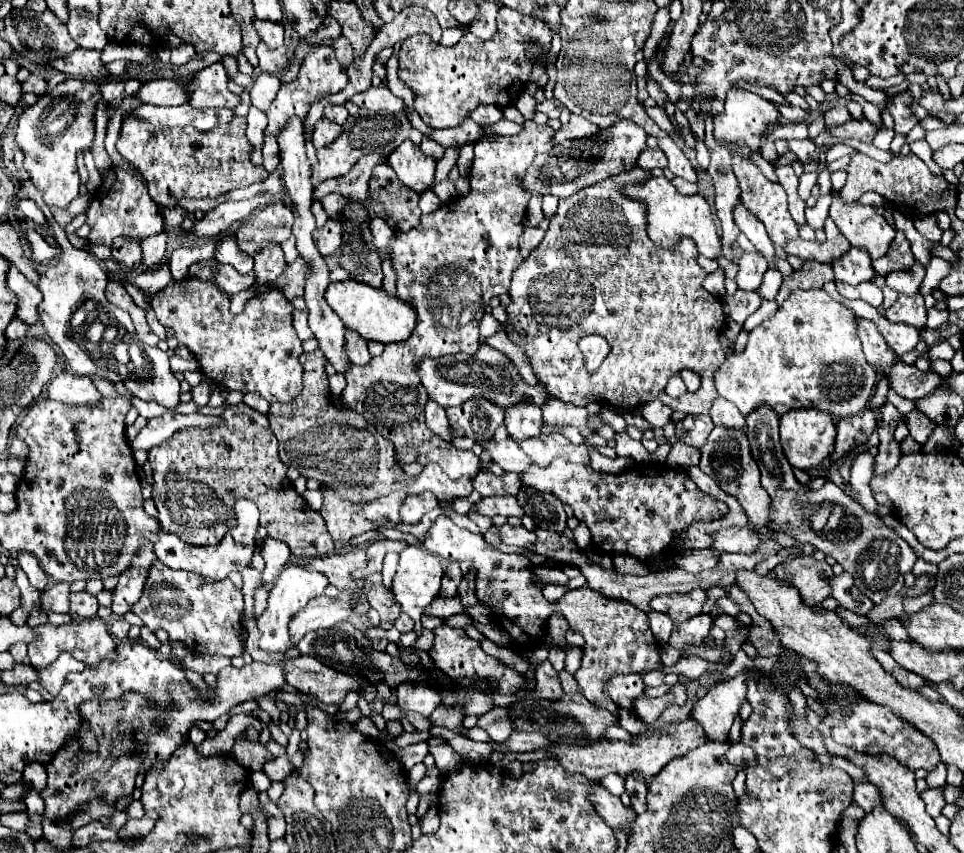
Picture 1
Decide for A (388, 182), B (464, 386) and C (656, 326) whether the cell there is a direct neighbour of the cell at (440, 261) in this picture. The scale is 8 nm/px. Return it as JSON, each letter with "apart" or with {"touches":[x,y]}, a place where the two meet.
{"A":{"touches":[412,226]},"B":{"touches":[440,357]},"C":{"touches":[511,276]}}

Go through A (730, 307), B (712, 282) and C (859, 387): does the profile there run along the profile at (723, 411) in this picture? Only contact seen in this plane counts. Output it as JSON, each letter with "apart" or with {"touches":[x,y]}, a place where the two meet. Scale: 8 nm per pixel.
{"A":"apart","B":"apart","C":{"touches":[733,404]}}

